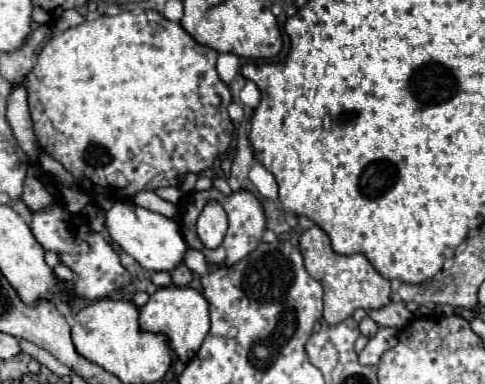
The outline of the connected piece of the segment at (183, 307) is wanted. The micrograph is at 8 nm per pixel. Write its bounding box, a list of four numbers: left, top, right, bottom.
[139,285,209,363]

